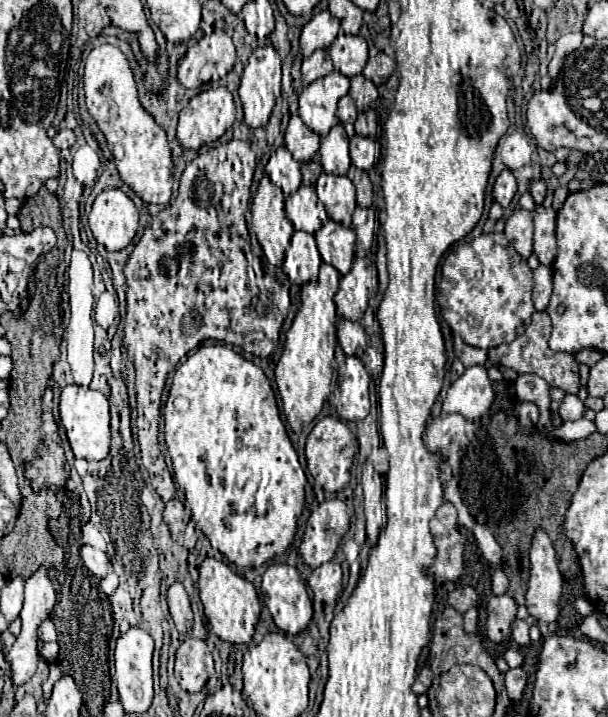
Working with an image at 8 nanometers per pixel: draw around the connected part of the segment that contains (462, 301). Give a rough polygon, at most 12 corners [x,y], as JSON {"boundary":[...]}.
{"boundary":[[504,233],[456,243],[444,321],[480,349],[530,325],[532,269]]}

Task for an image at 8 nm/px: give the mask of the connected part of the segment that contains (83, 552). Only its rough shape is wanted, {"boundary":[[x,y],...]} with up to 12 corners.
{"boundary":[[90,545],[80,549],[88,571],[106,577],[112,567],[108,555]]}

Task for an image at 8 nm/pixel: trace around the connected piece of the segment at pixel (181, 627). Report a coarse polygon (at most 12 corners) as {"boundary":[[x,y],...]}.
{"boundary":[[182,583],[168,589],[168,607],[176,629],[192,627],[190,599]]}

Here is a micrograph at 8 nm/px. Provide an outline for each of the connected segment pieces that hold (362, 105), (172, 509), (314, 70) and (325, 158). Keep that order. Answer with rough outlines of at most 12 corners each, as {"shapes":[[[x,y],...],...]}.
{"shapes":[[[364,75],[350,79],[350,97],[358,111],[366,111],[378,91]],[[178,499],[166,503],[164,521],[172,537],[194,549],[197,536],[190,529],[186,509]],[[318,49],[302,63],[302,81],[310,85],[332,69],[328,51]],[[342,125],[320,139],[320,163],[328,175],[350,169]]]}

